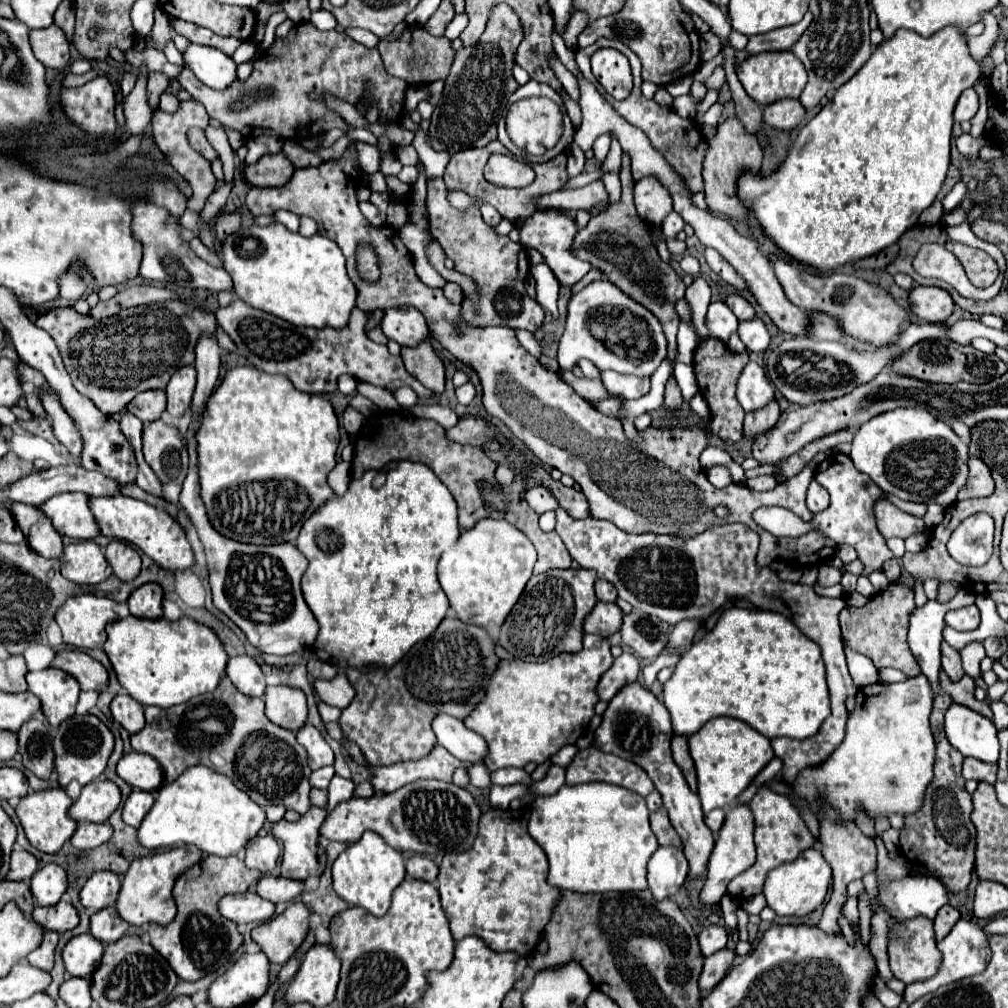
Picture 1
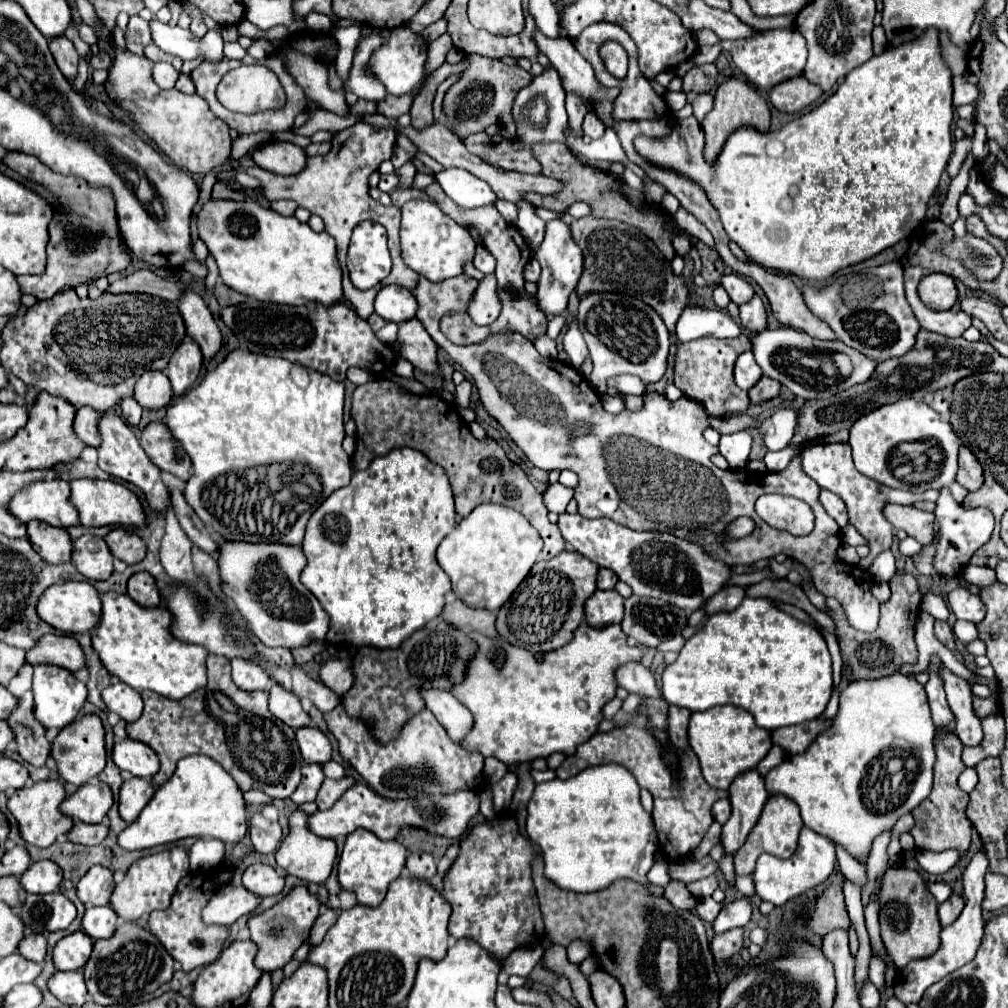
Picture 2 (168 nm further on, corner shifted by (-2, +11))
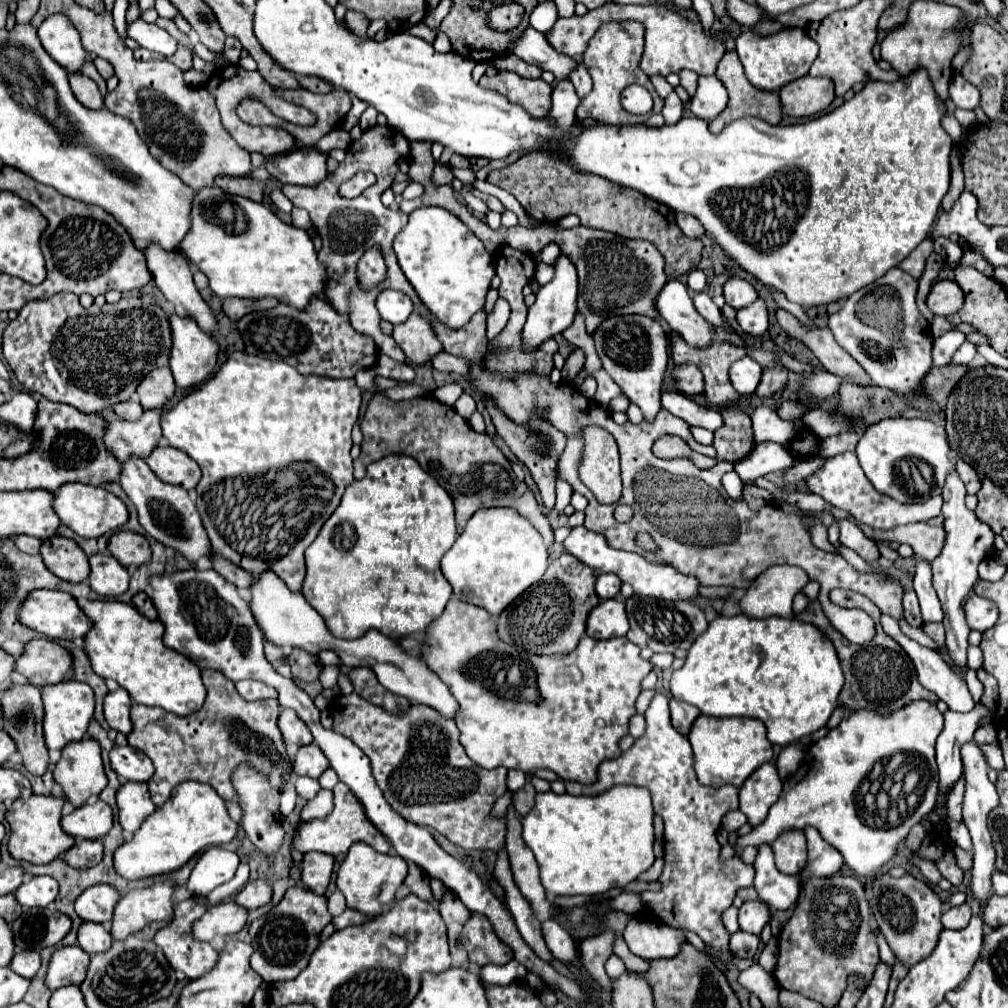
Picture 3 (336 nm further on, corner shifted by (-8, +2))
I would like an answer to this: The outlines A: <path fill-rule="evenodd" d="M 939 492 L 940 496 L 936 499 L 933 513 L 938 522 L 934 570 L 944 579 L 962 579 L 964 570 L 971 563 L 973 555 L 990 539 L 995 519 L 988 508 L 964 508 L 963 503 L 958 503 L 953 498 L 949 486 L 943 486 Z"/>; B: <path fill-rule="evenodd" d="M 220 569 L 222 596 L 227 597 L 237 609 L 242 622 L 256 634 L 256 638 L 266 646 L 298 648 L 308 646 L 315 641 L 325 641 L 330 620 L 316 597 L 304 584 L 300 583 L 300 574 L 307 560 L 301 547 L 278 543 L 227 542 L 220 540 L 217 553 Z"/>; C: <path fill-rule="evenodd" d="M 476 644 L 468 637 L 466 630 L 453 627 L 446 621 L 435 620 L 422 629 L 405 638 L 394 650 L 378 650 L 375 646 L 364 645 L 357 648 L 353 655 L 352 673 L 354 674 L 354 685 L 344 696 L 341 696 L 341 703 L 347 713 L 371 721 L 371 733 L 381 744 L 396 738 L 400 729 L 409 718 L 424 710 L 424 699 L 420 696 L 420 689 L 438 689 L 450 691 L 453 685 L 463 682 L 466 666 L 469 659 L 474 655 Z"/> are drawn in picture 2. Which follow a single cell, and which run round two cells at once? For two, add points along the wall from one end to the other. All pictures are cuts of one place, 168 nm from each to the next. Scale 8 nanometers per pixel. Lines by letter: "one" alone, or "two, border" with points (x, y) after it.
A: one
B: one
C: one

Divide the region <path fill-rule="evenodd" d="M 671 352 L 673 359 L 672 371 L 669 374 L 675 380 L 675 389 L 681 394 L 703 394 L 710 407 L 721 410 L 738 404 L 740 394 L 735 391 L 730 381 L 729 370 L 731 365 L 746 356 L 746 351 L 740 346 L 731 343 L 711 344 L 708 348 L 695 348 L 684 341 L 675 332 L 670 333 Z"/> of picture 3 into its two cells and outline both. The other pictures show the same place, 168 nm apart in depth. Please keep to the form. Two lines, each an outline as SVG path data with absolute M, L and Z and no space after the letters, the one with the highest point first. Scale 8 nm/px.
M675 332L670 333L670 342L670 356L673 359L672 365L694 364L700 368L705 386L703 396L710 407L720 411L721 408L728 408L738 404L740 394L738 394L738 391L735 391L734 386L732 386L729 370L734 362L746 356L745 349L731 343L711 344L708 348L695 348L686 343L684 338Z
M685 364L685 365L672 365L672 371L669 374L675 380L675 389L677 392L681 392L681 394L693 394L700 395L704 392L704 381L703 375L698 368L694 364Z

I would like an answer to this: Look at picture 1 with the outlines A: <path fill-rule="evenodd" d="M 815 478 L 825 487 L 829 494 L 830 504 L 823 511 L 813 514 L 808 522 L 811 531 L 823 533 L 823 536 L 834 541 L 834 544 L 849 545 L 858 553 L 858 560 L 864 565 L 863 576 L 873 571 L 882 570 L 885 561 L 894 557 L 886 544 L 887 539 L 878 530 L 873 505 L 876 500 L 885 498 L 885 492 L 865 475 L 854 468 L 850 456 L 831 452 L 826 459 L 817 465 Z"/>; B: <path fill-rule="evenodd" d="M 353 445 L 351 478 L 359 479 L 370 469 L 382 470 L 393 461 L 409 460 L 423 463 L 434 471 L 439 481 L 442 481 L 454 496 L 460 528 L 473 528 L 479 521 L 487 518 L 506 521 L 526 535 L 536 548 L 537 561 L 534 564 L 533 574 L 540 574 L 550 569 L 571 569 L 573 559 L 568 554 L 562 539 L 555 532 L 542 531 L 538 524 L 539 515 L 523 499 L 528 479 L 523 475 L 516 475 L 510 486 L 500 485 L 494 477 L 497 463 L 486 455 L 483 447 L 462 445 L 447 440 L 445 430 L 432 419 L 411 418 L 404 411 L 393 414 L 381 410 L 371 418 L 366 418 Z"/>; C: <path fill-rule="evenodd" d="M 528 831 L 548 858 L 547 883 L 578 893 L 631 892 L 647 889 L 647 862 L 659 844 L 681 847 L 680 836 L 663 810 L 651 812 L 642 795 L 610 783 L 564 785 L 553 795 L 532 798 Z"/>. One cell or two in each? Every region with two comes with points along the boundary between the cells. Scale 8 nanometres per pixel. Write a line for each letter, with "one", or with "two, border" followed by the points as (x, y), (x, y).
A: one
B: one
C: two, border (651, 812), (649, 825), (659, 843)

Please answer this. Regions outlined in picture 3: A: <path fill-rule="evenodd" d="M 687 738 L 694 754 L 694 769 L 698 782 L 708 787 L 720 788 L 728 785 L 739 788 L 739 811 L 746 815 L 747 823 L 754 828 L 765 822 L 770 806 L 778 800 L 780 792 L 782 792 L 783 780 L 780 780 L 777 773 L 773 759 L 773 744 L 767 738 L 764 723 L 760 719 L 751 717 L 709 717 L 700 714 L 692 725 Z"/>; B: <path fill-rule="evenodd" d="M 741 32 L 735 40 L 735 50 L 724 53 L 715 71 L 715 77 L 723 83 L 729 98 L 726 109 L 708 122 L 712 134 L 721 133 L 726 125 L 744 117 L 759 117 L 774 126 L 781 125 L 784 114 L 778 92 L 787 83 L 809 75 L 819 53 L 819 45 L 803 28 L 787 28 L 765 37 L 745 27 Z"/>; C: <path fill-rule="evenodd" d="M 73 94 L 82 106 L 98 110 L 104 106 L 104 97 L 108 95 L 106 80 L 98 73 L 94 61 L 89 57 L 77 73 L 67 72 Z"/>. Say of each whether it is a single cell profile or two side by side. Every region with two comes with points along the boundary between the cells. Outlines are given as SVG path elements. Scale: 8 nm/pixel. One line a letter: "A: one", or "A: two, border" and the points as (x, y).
A: two, border (773, 762), (769, 761), (762, 764), (739, 788)
B: two, border (735, 50), (745, 76), (759, 89), (775, 91), (777, 93)
C: two, border (79, 72), (88, 76), (95, 83), (103, 98)

